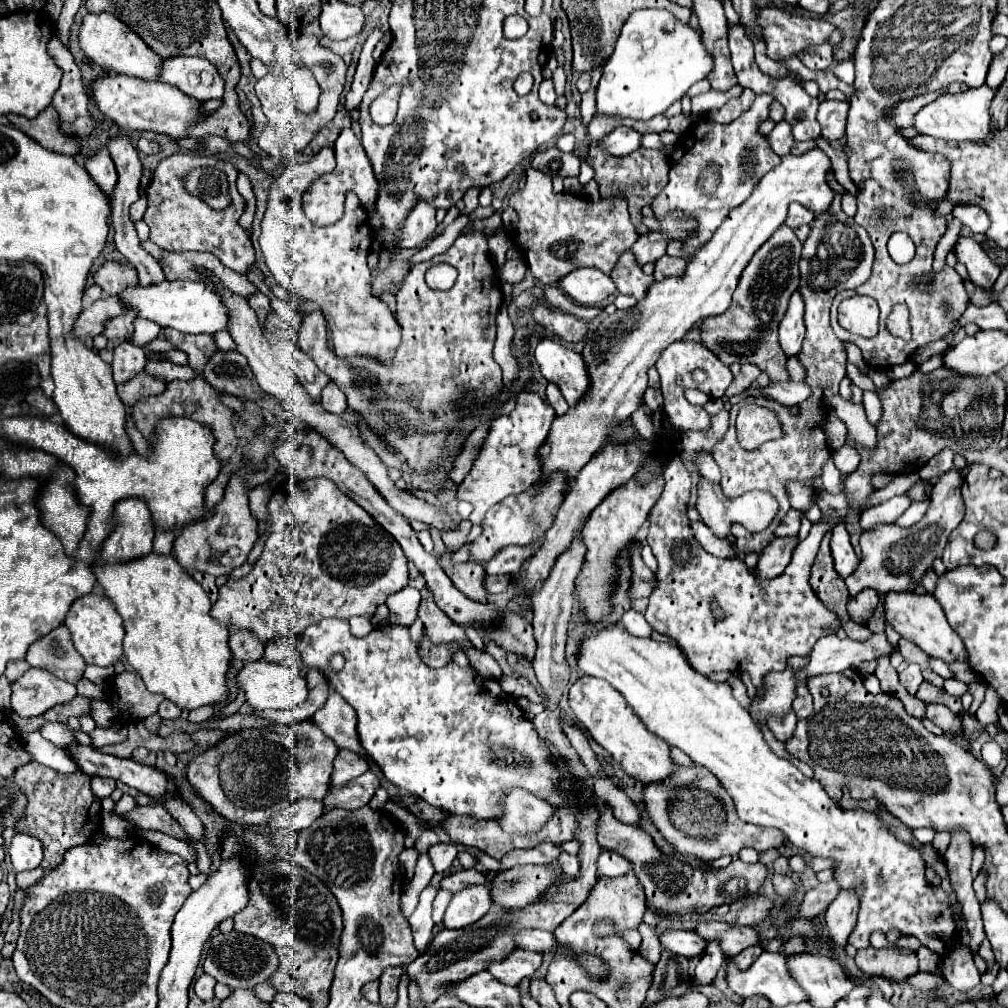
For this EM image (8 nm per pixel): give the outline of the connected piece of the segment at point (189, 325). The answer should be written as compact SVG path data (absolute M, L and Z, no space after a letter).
M175 280L175 282L161 282L159 286L145 286L141 288L139 284L125 290L125 294L119 294L121 302L129 302L135 310L139 318L147 318L157 322L161 328L175 328L183 334L215 334L227 328L229 322L229 310L223 304L221 296L207 284L203 282L183 282L183 280Z

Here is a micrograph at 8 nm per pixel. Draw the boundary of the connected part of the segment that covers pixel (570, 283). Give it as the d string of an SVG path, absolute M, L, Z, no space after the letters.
M597 268L573 270L573 274L559 280L559 286L567 296L583 306L595 306L617 292L613 278Z

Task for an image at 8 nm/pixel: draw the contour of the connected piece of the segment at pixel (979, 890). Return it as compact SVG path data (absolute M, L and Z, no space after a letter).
M980 871L978 876L973 881L973 888L975 891L976 898L980 904L982 904L986 899L986 874Z

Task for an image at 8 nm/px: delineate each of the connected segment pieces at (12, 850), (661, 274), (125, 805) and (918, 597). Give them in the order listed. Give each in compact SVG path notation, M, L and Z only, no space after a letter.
M17 834L9 846L9 856L17 872L33 870L43 860L43 848L37 838L31 838L29 834Z
M663 256L657 260L655 264L655 280L665 280L669 276L681 278L685 274L685 266L687 262L681 258L671 258L671 256Z
M125 794L125 796L115 804L113 814L115 814L115 816L123 816L123 814L127 814L129 810L133 810L135 806L137 806L137 802L135 802L131 796L127 796L127 794Z
M899 592L899 594L887 594L885 596L885 620L893 624L893 628L903 636L913 640L925 654L939 658L947 664L951 662L967 662L969 654L965 644L961 642L959 634L949 626L941 604L935 602L935 598L931 594L907 594L907 592Z

